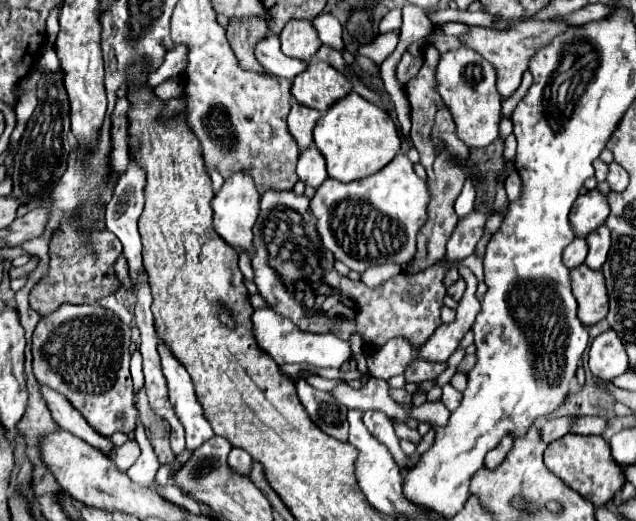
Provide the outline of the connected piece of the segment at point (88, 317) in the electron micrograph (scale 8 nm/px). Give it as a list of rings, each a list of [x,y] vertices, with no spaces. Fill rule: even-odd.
[[[70,303],[60,305],[54,313],[42,317],[40,323],[36,325],[34,335],[32,335],[32,357],[34,357],[32,369],[34,369],[34,377],[38,379],[38,383],[44,383],[44,385],[48,385],[48,387],[64,393],[64,397],[68,397],[68,401],[72,401],[72,405],[82,413],[82,417],[88,421],[88,425],[96,433],[100,433],[102,437],[110,437],[116,431],[126,433],[126,435],[130,435],[130,433],[136,431],[136,417],[138,417],[138,413],[136,413],[136,407],[134,407],[134,385],[132,385],[132,377],[130,377],[130,369],[128,369],[130,367],[130,327],[126,323],[122,323],[110,309],[104,309],[100,305],[70,305]],[[118,413],[126,415],[124,421],[118,419]]]

